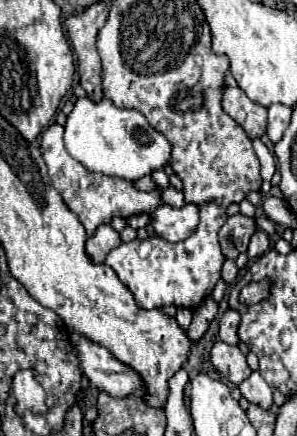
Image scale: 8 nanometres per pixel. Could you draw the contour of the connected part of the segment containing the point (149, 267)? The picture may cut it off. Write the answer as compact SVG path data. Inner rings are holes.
M203 203L199 207L199 227L197 231L179 243L169 243L161 237L147 237L149 253L143 255L141 245L145 241L131 241L131 243L121 243L119 247L111 249L105 263L117 273L117 277L127 285L127 289L133 289L135 303L141 309L157 309L157 307L185 307L195 311L205 297L213 291L215 283L221 279L221 267L223 267L223 253L219 247L217 233L227 221L227 211L221 205Z

